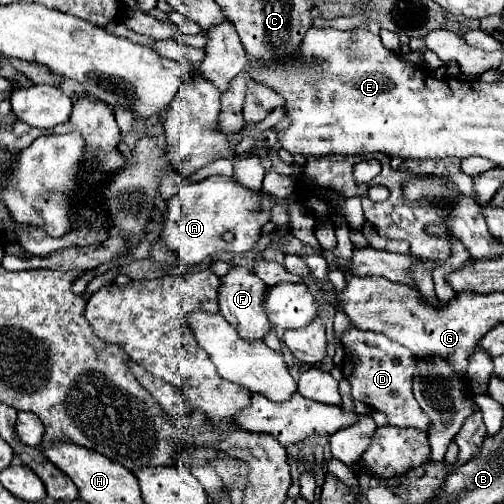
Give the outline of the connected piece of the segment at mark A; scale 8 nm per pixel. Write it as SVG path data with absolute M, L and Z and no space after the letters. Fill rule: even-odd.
M211 176L201 182L183 184L177 196L166 205L165 224L161 240L167 250L175 252L185 266L197 266L217 252L245 254L255 248L263 224L269 222L273 202L261 198L259 192L237 184L233 178ZM231 232L233 242L225 242L223 234Z

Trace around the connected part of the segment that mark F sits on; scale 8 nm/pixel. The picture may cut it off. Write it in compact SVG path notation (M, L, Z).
M231 268L227 276L223 276L223 286L219 288L219 308L223 318L239 332L239 336L247 342L263 340L271 330L271 320L265 314L265 300L267 300L267 286L247 268Z

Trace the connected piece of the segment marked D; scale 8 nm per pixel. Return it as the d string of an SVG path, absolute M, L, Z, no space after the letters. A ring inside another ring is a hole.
M355 326L343 332L341 346L345 350L343 376L351 384L353 400L359 400L369 408L383 412L387 416L389 426L417 428L421 432L429 432L431 420L421 410L419 402L413 396L411 380L419 372L419 360L415 358L413 352L409 352L405 346L389 340L383 334L375 334L375 332L367 334Z

